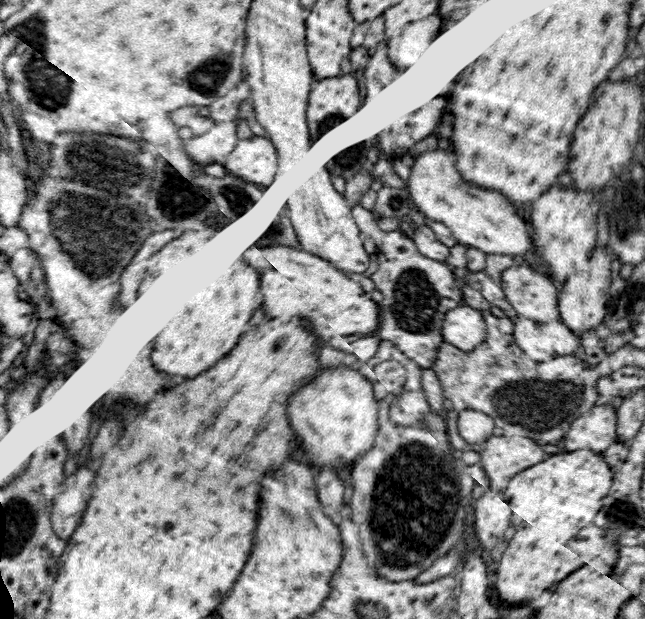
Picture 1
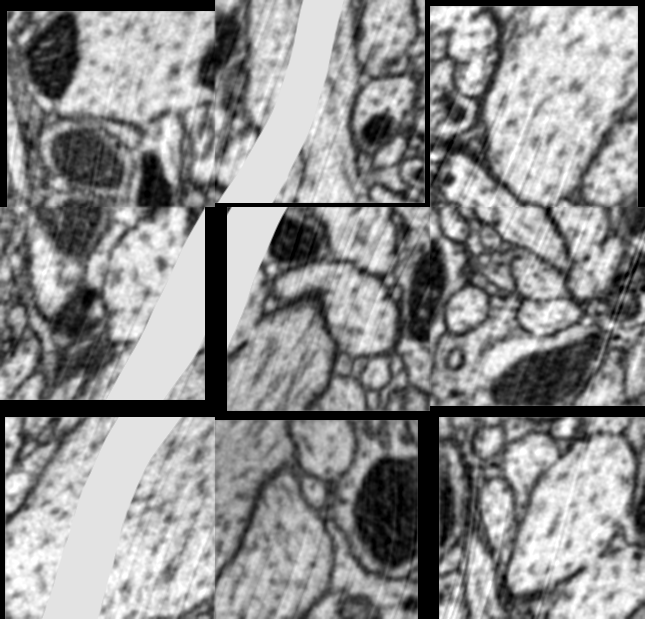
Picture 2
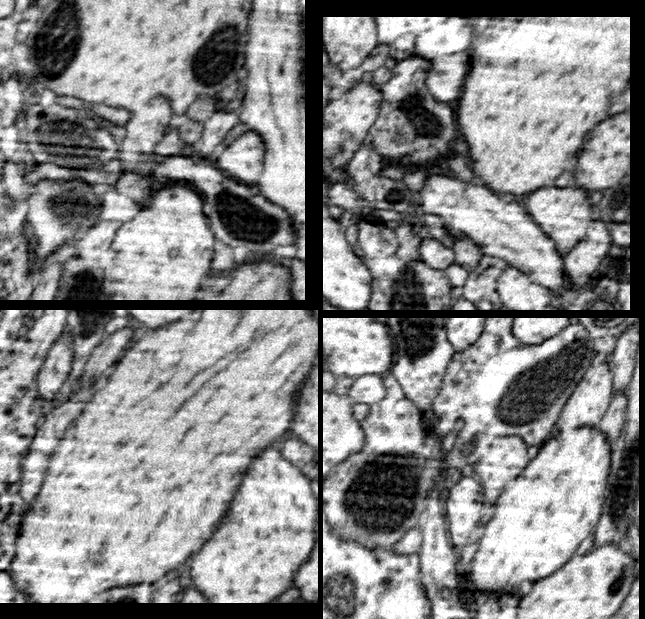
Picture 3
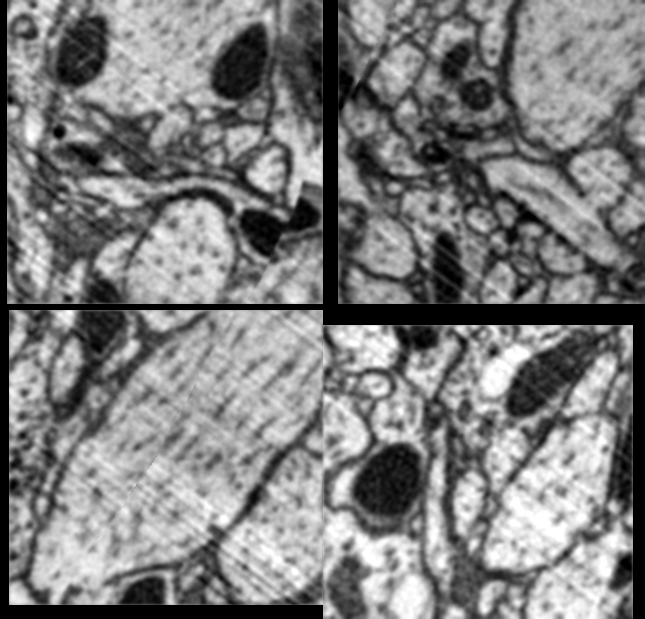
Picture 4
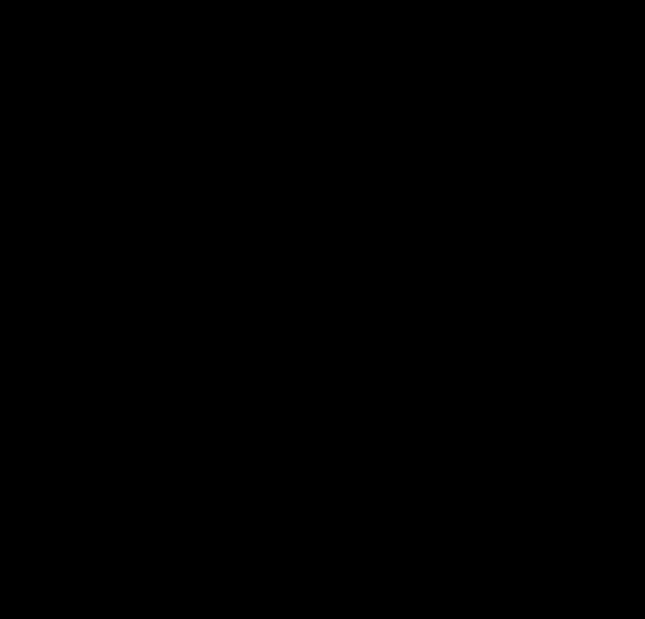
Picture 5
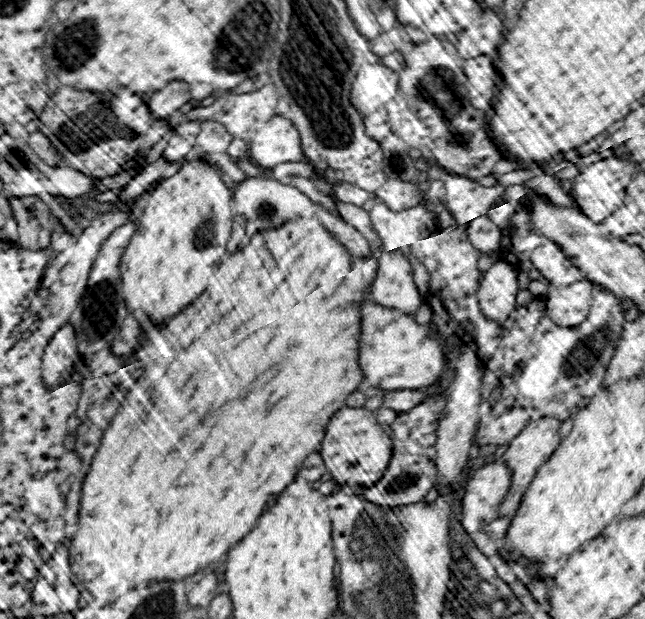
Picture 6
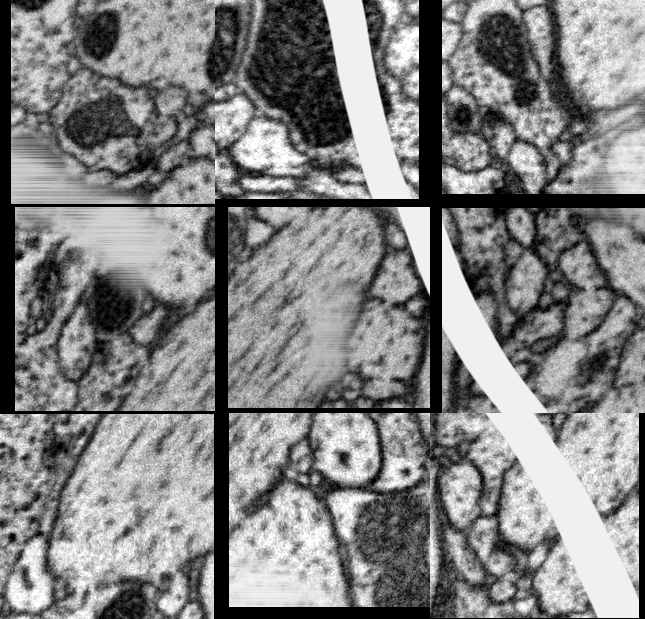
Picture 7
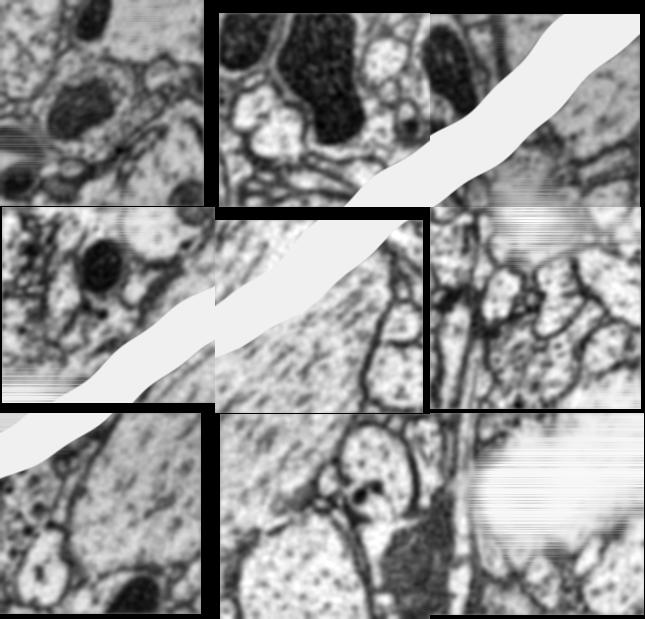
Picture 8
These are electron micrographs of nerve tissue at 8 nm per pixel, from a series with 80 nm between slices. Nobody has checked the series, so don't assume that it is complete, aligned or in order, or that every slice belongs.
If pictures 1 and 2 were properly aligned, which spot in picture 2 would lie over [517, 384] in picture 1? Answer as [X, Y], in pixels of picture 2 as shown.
[512, 366]

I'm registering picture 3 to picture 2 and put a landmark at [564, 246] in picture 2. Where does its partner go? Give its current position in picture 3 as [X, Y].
[542, 249]

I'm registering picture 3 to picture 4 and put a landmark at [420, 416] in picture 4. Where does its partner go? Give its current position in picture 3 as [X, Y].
[419, 422]

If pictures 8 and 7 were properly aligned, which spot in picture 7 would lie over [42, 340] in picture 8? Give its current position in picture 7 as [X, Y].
[60, 380]

